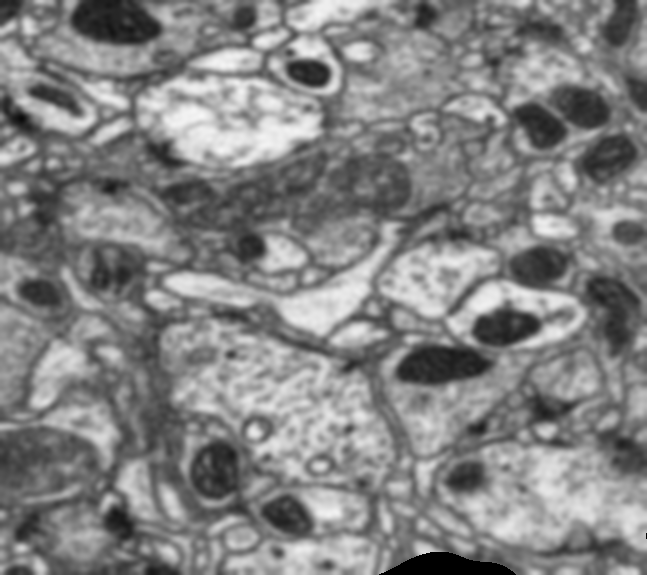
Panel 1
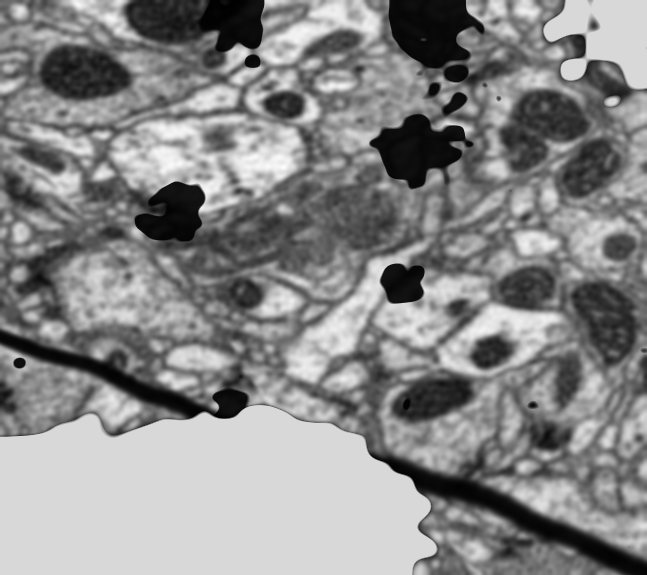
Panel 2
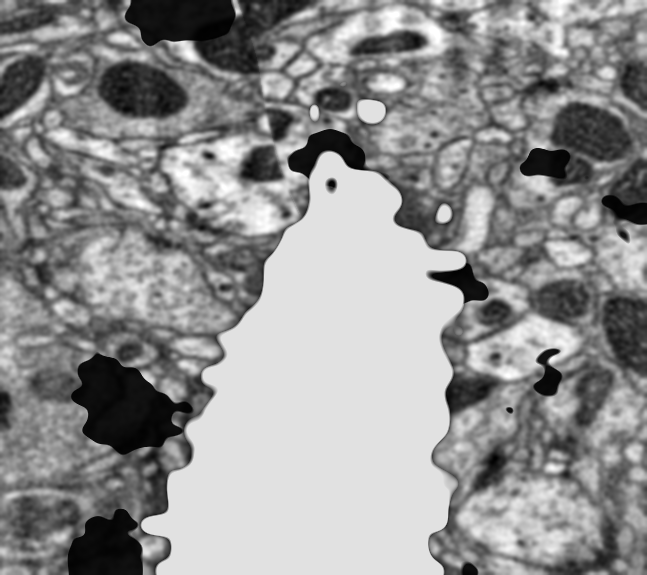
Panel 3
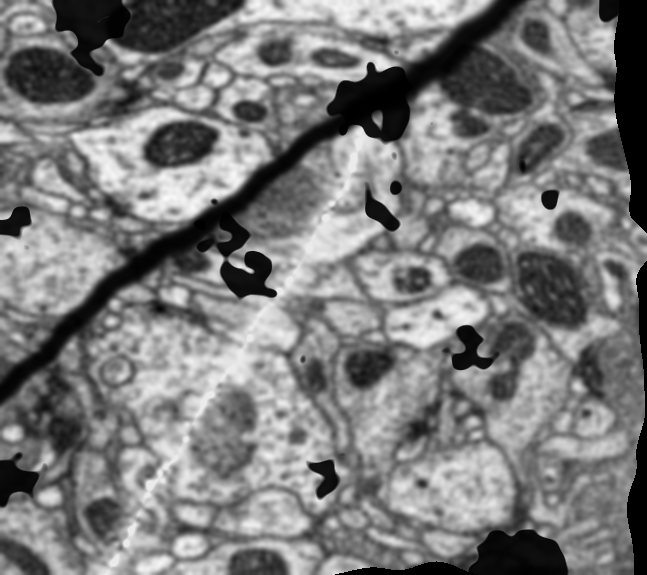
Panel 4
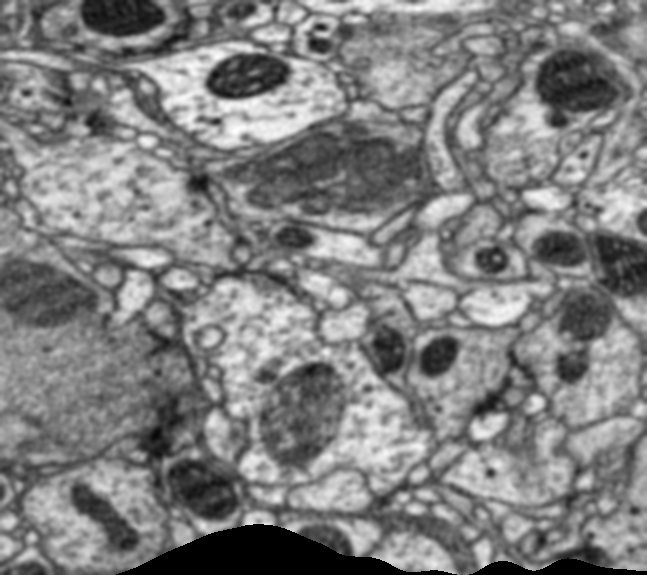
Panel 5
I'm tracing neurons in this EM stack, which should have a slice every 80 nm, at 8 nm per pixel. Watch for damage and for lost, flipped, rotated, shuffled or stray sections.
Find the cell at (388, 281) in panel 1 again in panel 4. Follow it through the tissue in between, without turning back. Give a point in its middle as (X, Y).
(403, 277)

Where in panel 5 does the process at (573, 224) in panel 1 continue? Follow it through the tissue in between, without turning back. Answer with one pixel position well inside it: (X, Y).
(554, 200)

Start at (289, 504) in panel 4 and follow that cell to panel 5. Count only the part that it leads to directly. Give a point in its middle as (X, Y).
(345, 491)

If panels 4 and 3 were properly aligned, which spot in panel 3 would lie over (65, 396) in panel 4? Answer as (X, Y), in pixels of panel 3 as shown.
(171, 449)

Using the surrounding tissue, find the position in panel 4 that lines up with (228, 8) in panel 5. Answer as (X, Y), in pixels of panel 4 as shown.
(155, 74)

